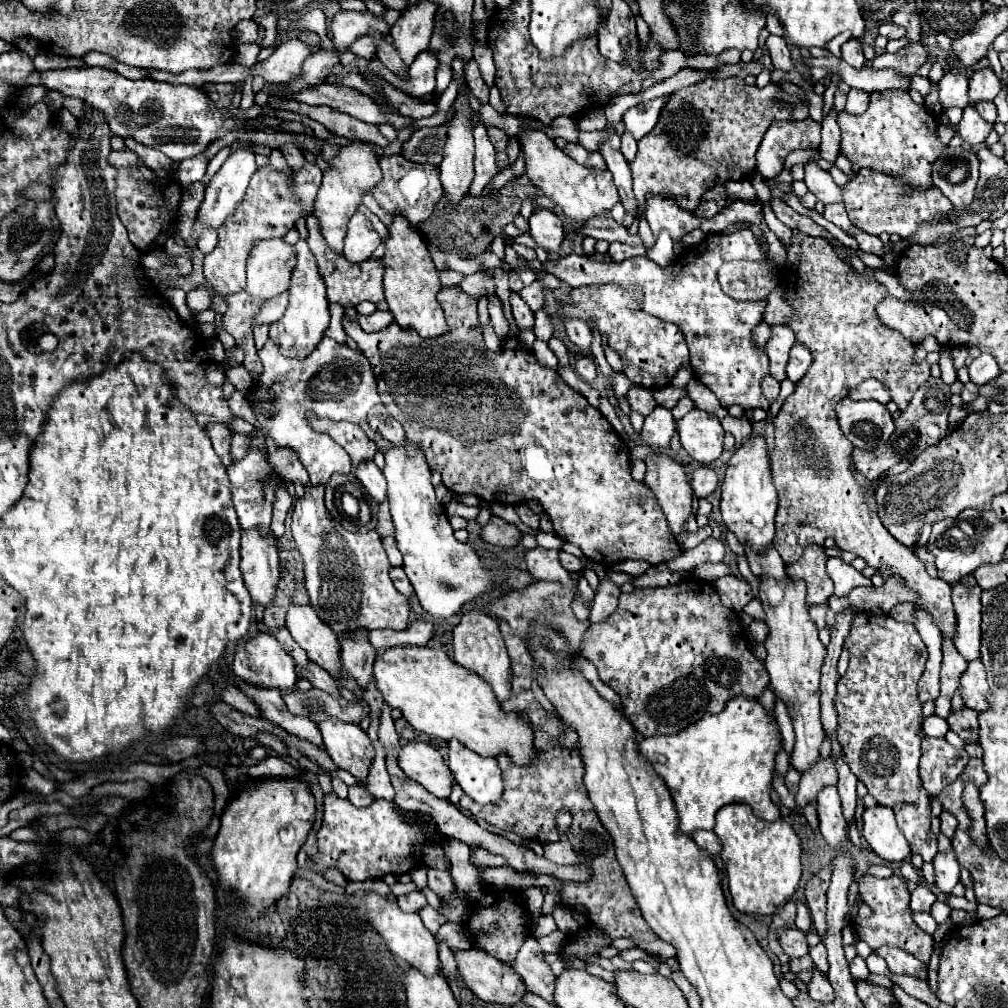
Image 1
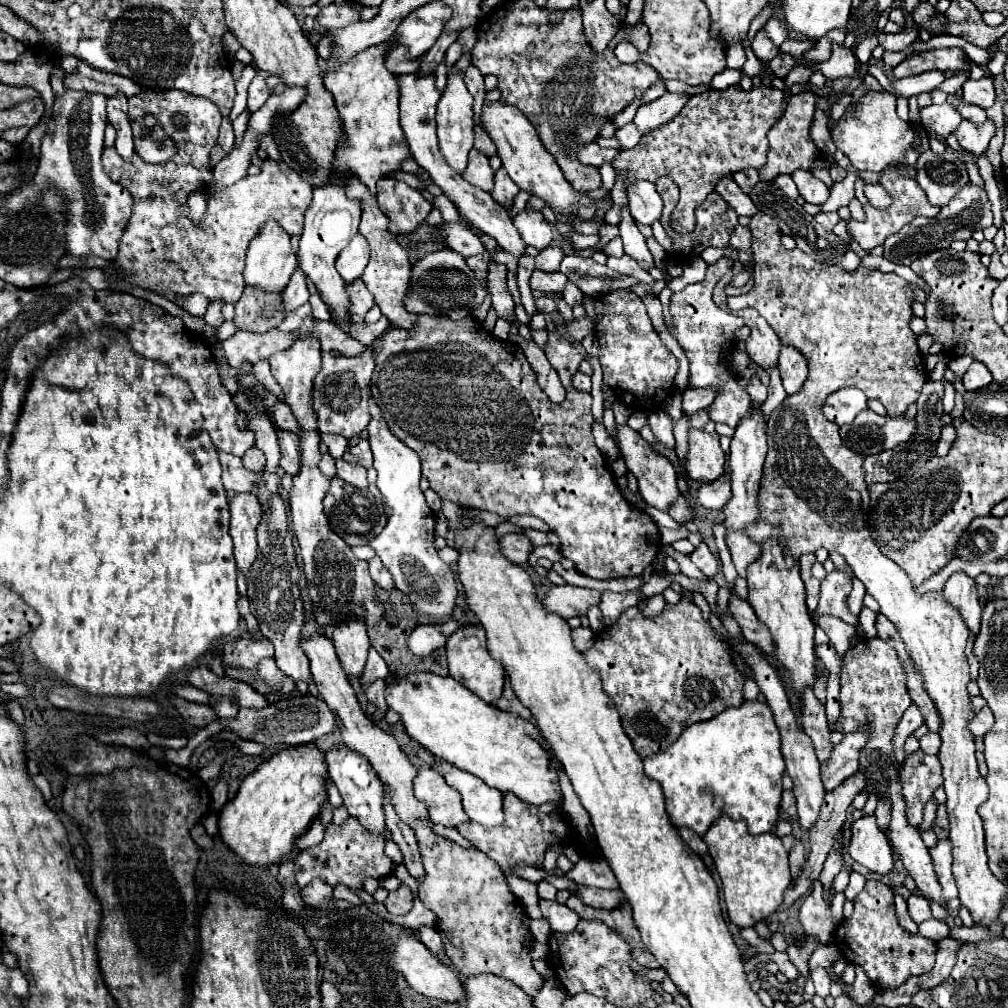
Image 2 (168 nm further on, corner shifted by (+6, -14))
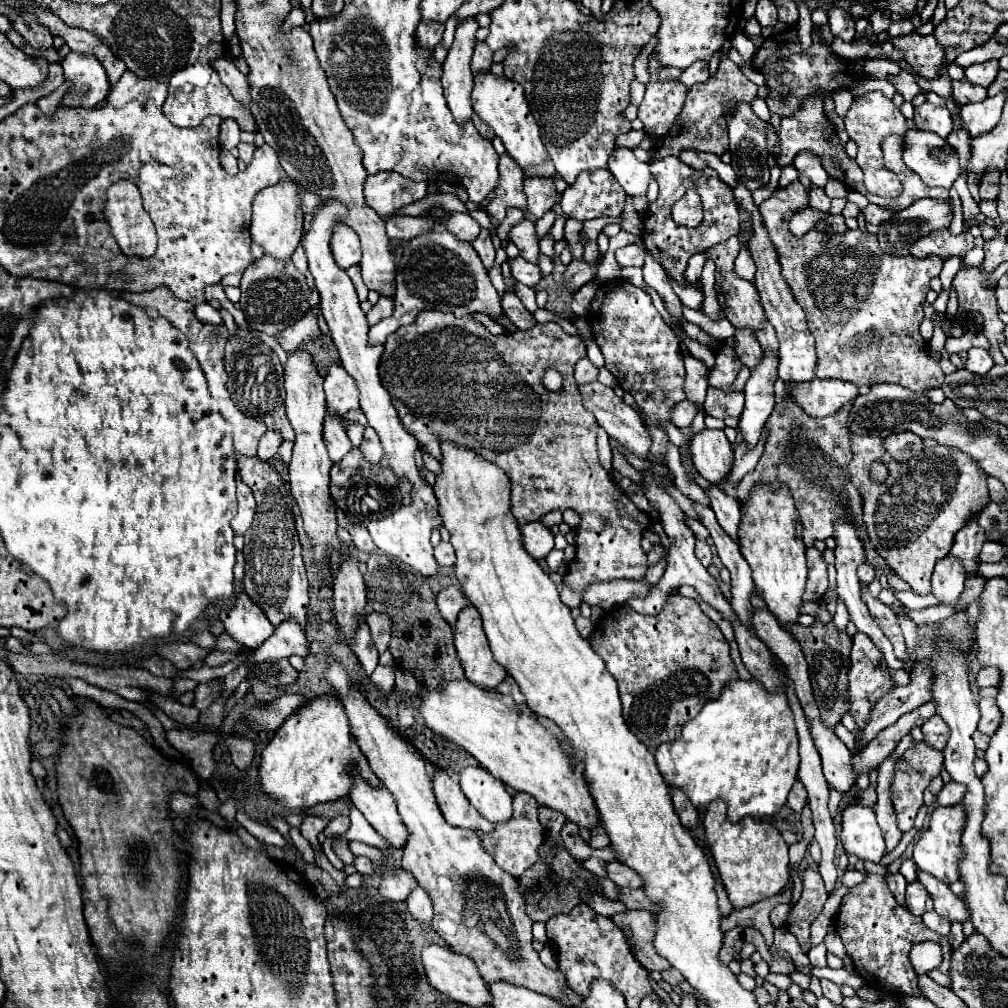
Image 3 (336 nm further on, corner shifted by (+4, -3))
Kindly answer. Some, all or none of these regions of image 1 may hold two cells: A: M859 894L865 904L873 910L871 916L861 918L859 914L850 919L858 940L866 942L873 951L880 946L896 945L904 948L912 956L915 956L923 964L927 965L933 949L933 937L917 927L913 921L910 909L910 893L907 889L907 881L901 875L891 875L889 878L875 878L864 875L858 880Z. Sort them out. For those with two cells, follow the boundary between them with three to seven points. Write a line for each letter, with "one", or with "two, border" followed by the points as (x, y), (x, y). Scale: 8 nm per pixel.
A: one

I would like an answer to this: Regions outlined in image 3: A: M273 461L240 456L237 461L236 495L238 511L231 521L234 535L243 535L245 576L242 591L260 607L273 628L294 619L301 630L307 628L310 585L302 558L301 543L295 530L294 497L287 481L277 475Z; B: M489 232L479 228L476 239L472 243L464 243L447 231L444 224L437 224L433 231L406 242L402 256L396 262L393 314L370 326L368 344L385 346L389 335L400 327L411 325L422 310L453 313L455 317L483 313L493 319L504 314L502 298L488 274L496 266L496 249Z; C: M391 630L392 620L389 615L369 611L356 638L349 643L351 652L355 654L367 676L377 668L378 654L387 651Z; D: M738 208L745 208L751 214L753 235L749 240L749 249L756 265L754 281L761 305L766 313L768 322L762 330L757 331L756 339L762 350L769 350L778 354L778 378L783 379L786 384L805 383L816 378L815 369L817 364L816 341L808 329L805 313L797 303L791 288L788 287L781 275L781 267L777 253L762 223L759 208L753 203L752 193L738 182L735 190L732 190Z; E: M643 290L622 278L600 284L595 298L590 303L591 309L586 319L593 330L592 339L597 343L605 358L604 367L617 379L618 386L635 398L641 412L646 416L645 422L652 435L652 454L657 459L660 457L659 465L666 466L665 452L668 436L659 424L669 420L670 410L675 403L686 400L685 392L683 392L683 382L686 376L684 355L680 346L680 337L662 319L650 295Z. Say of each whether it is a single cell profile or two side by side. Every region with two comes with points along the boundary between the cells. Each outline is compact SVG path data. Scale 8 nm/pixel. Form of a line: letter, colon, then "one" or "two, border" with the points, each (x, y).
A: two, border (237, 474), (250, 488), (255, 502), (255, 512), (250, 526), (244, 535)
B: two, border (470, 243), (483, 266), (488, 271)
C: two, border (364, 622), (368, 627), (370, 639), (378, 653)
D: two, border (767, 322), (775, 332), (778, 353)
E: one

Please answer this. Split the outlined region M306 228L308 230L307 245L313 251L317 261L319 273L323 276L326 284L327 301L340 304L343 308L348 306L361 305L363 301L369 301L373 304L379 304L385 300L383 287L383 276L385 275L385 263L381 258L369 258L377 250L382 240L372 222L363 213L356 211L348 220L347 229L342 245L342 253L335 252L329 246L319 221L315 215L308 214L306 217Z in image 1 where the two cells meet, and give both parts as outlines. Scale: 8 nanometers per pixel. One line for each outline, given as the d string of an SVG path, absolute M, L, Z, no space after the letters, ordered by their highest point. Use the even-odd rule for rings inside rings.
M356 211L348 220L342 253L349 262L364 262L377 250L382 240L372 222Z
M308 214L306 217L306 228L308 230L307 245L313 251L313 255L317 261L319 273L323 276L326 284L327 301L330 303L340 304L343 308L348 306L361 305L363 301L369 301L373 304L379 304L385 300L385 293L383 287L383 276L385 275L385 263L381 258L368 258L364 262L354 263L345 259L343 253L338 253L329 246L319 221L315 215Z

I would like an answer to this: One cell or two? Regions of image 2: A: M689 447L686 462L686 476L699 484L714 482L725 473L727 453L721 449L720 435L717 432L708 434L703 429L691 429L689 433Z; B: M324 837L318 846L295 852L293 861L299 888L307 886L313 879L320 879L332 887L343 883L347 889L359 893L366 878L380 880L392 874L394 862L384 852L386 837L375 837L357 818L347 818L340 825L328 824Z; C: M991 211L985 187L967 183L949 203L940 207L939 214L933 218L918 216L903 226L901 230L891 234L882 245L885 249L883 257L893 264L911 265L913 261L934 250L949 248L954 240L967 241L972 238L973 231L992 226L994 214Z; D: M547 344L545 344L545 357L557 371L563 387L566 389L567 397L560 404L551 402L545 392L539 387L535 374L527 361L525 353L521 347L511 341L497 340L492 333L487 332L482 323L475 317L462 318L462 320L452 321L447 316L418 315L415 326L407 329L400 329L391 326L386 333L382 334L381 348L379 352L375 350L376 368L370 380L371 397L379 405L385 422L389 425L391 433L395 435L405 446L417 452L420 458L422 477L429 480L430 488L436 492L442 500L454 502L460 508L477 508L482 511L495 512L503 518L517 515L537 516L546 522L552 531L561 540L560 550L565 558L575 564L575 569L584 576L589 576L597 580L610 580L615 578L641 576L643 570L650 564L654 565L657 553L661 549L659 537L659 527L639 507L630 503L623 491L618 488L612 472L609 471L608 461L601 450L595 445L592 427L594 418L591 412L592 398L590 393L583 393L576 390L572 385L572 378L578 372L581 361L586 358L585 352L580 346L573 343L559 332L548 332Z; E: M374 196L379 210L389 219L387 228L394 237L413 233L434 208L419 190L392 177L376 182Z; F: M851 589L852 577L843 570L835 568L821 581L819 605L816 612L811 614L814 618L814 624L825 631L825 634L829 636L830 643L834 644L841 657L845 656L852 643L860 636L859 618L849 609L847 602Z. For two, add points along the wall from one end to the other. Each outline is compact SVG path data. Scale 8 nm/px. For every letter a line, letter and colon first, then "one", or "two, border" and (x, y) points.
A: one
B: one
C: one
D: one
E: one
F: two, border (814, 618), (818, 615), (829, 614), (858, 628)

